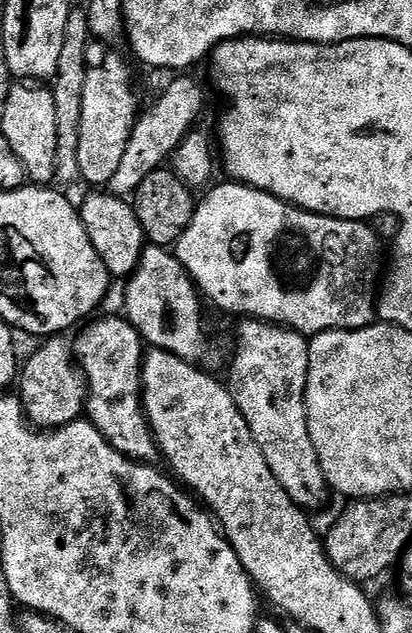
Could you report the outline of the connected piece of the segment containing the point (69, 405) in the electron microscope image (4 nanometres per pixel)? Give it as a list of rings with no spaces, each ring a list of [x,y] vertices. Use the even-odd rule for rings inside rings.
[[[51,336],[44,346],[26,355],[17,379],[17,397],[23,403],[28,422],[41,430],[59,430],[84,417],[87,400],[87,378],[75,361],[73,342],[67,336]]]

